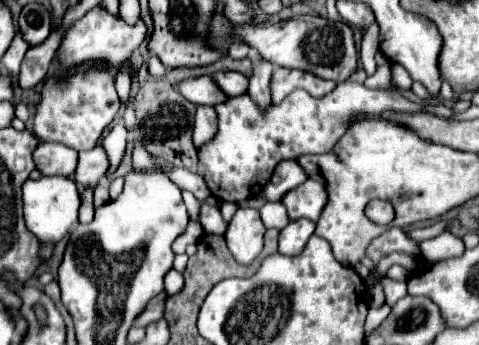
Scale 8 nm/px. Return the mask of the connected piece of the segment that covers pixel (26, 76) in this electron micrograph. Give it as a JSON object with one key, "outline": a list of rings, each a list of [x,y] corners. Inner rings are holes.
{"outline":[[[51,32],[51,36],[37,46],[31,46],[25,54],[25,60],[21,64],[21,72],[19,72],[19,86],[23,90],[35,88],[39,82],[45,80],[49,64],[53,60],[55,50],[61,44],[61,34],[59,32]]]}

